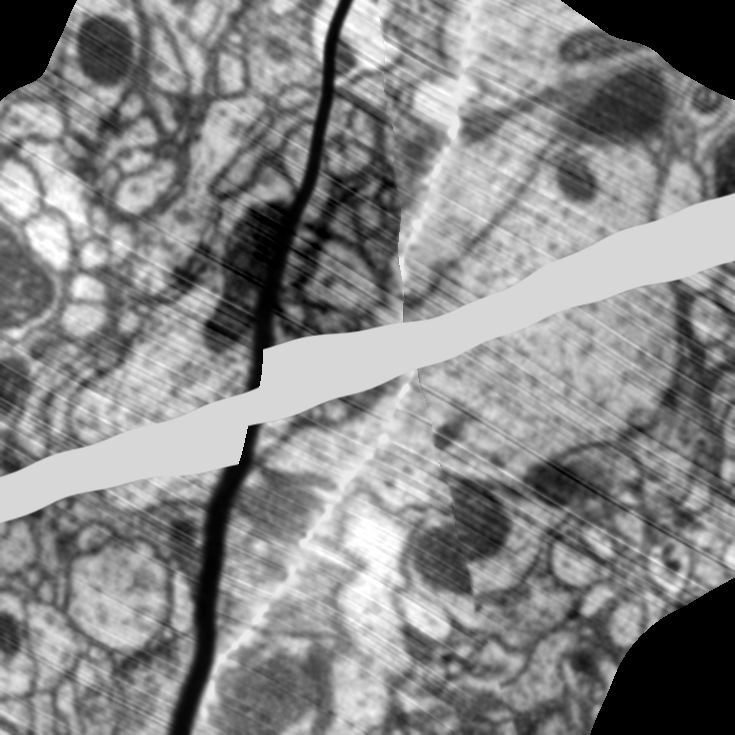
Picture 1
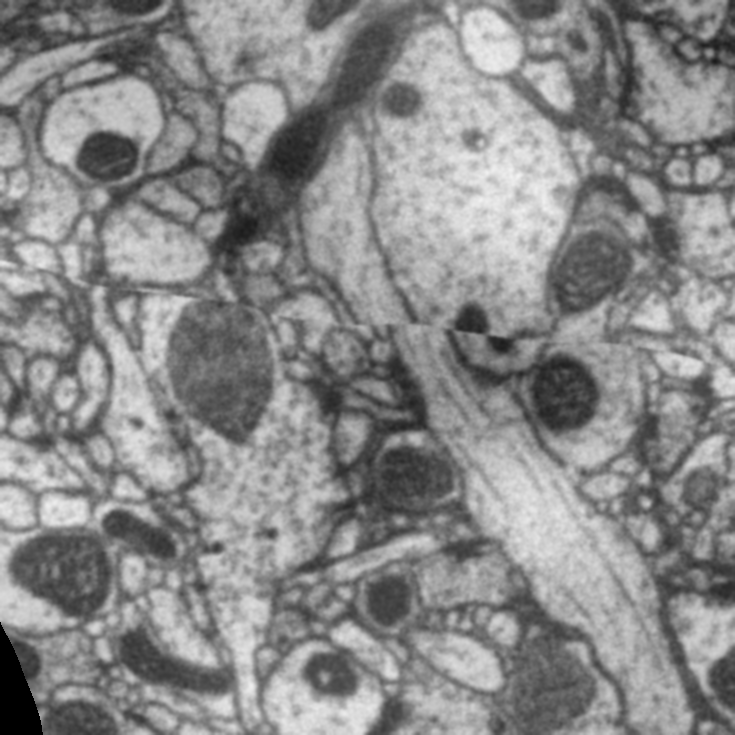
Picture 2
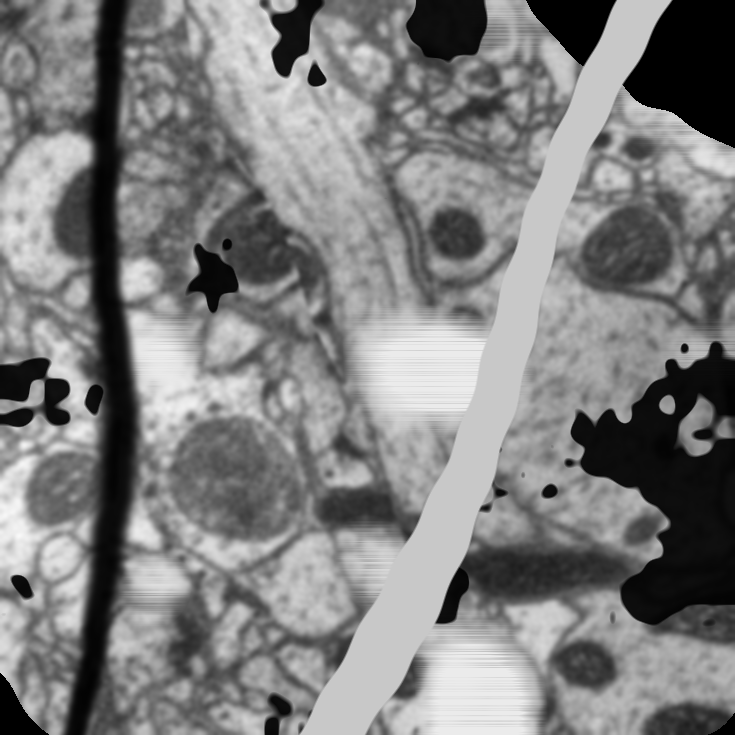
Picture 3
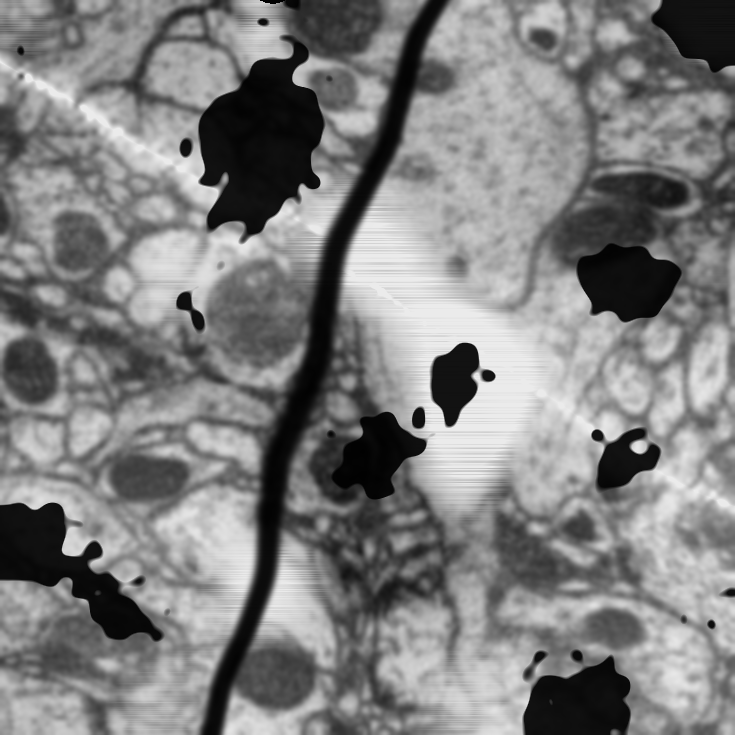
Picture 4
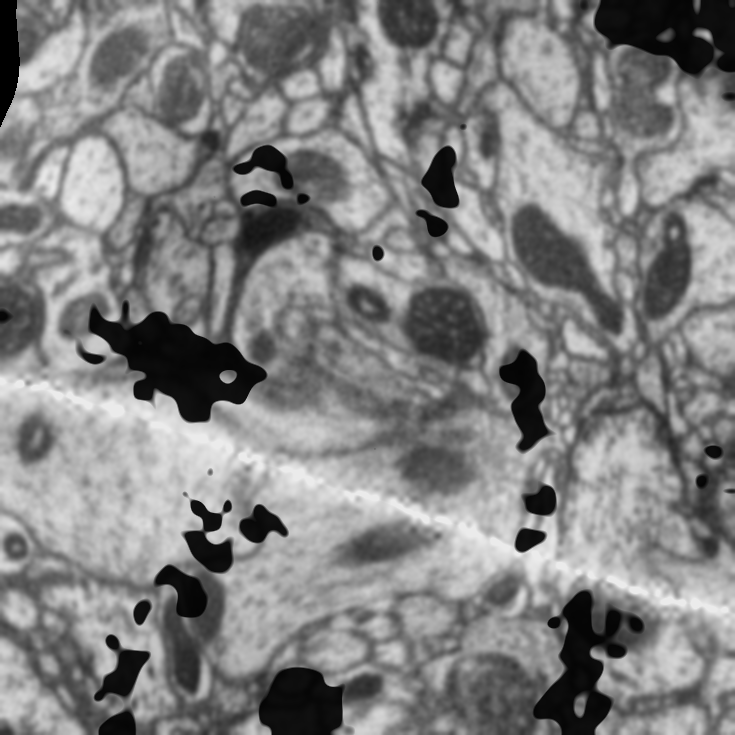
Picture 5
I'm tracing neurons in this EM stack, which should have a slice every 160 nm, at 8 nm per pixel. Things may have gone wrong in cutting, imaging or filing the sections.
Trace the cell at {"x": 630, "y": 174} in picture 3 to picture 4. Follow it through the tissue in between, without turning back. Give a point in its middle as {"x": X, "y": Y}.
{"x": 660, "y": 342}

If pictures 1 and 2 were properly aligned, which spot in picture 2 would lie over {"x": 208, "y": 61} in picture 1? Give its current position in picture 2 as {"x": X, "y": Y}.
{"x": 42, "y": 277}

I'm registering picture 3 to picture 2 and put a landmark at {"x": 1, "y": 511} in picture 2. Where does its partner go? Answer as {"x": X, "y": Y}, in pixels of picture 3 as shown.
{"x": 36, "y": 569}

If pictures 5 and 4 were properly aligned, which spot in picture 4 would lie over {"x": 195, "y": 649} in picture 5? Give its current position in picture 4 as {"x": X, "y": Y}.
{"x": 647, "y": 208}

